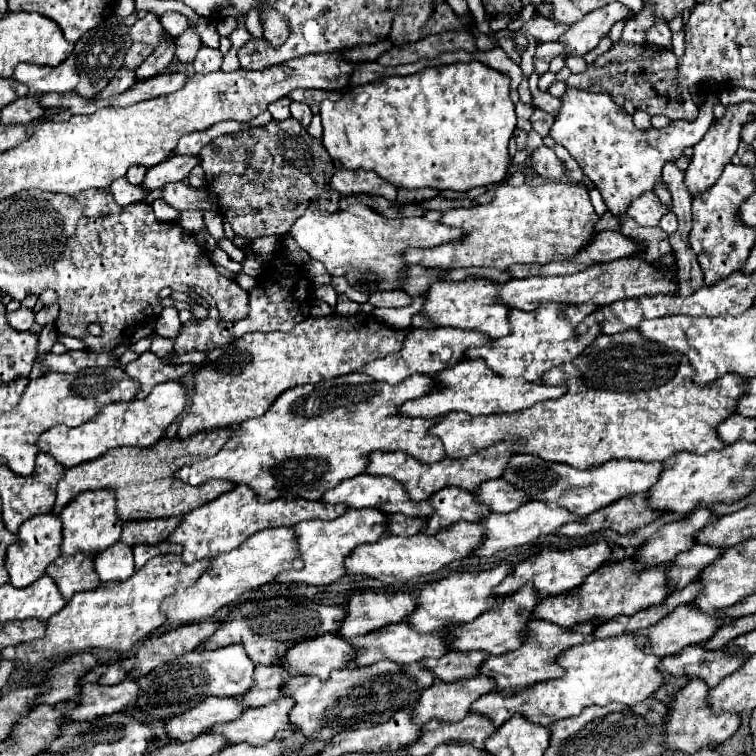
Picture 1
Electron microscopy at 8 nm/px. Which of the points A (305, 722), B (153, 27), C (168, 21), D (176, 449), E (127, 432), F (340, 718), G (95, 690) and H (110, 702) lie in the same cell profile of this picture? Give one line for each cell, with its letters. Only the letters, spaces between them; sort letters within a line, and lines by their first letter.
A F
B
C
D
E
G H

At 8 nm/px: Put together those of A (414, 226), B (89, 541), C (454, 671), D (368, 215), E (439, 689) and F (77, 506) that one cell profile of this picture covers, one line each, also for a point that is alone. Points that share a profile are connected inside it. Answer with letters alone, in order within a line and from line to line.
A D
B F
C
E

